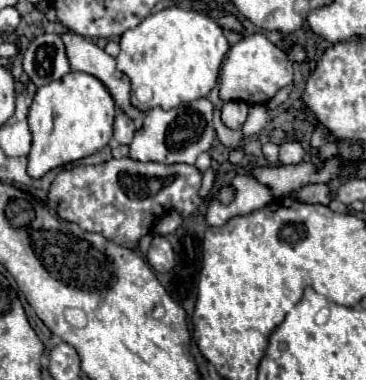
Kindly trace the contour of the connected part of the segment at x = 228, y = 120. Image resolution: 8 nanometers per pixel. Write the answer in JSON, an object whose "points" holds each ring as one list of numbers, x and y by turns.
{"points":[[229,101,221,109,223,125,229,129,241,129,247,119,247,103,243,101]]}

